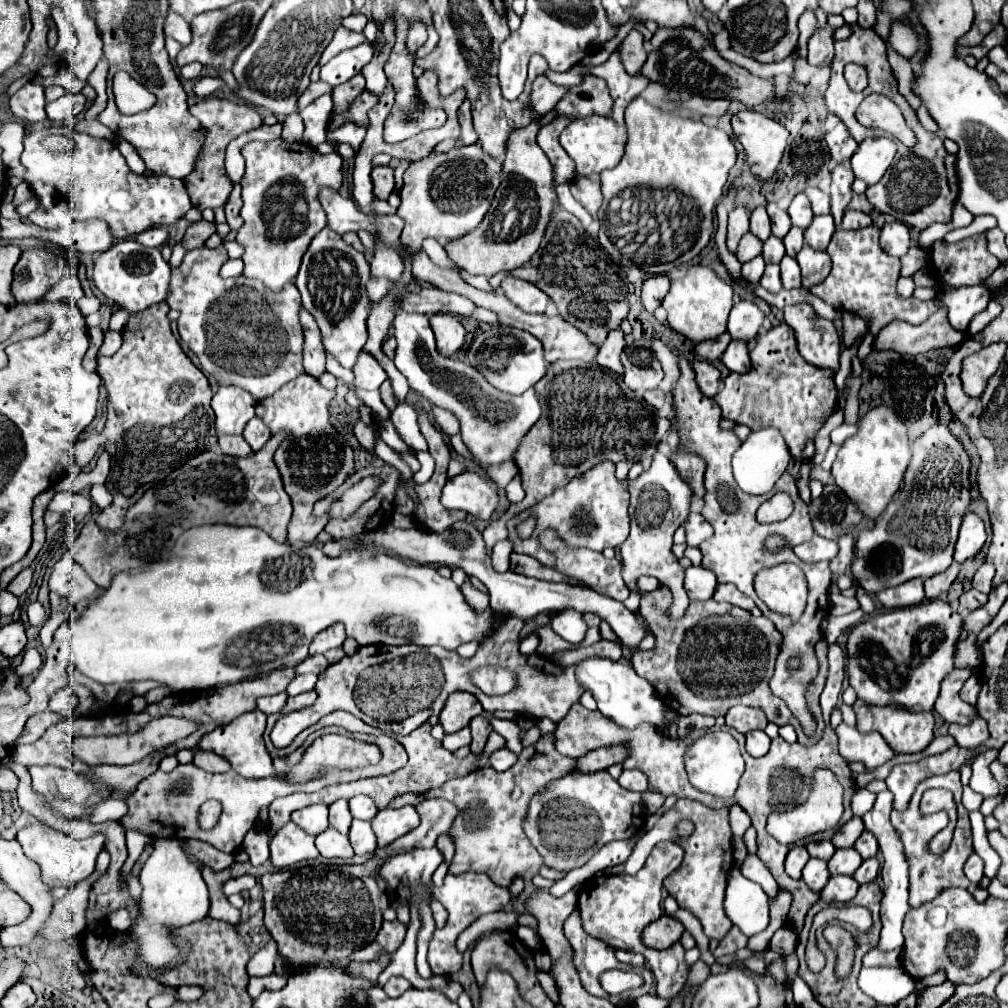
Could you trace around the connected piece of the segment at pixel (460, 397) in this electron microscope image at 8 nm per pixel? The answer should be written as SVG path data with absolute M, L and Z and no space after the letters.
M398 312L392 322L392 328L394 338L398 342L394 364L408 378L410 388L420 392L434 406L450 410L458 416L464 444L478 460L482 460L484 466L510 460L518 448L520 438L542 416L542 404L534 390L530 388L522 396L500 392L494 386L490 386L476 368L456 358L440 356L426 314Z

